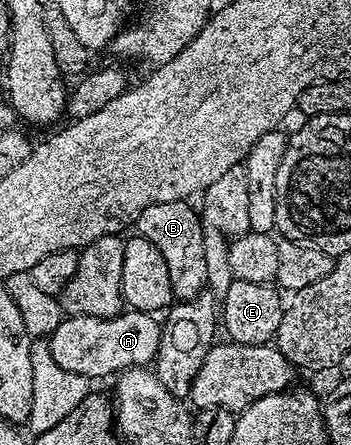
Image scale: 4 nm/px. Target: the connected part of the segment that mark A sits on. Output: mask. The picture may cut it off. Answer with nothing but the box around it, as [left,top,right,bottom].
[48,309,161,381]

